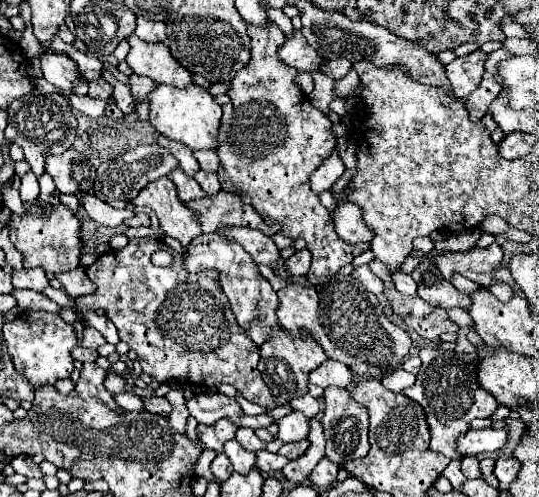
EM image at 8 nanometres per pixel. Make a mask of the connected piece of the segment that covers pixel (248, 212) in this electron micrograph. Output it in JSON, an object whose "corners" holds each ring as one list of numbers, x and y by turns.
{"corners":[[221,189,215,195,205,195,201,199,189,201,185,205,199,215,203,233,213,233,213,231,217,231,221,227,229,227,229,225,259,229,265,235,273,235,279,231,279,225,267,227,263,217,249,203,243,203,241,195,231,193,231,191]]}

